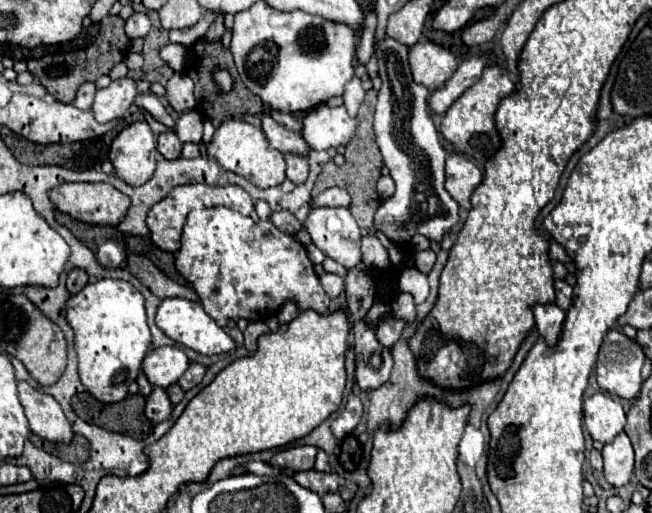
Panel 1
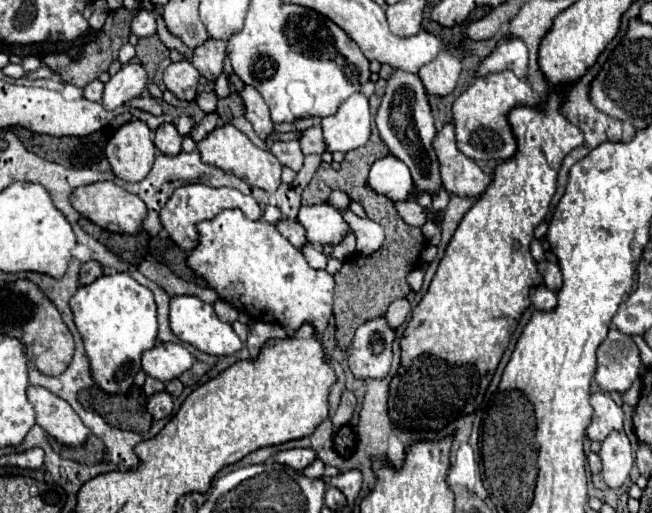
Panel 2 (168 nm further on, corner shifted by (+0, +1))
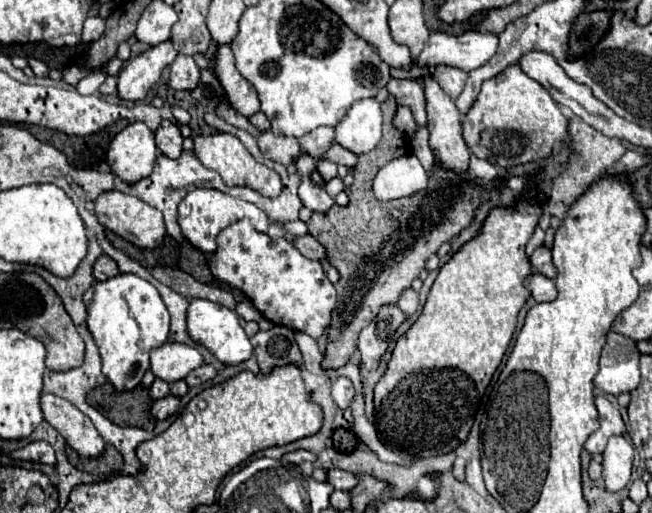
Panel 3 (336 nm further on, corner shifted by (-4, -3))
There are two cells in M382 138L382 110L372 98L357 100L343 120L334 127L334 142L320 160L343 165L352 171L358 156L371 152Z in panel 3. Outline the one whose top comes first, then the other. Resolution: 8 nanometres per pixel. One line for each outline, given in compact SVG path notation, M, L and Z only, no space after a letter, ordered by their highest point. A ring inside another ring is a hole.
M372 98L357 100L334 127L334 142L360 156L371 152L382 138L382 110Z
M333 142L329 145L329 148L322 154L320 160L328 160L328 162L334 162L336 165L343 165L352 171L354 164L357 163L358 156L342 148L337 142Z

